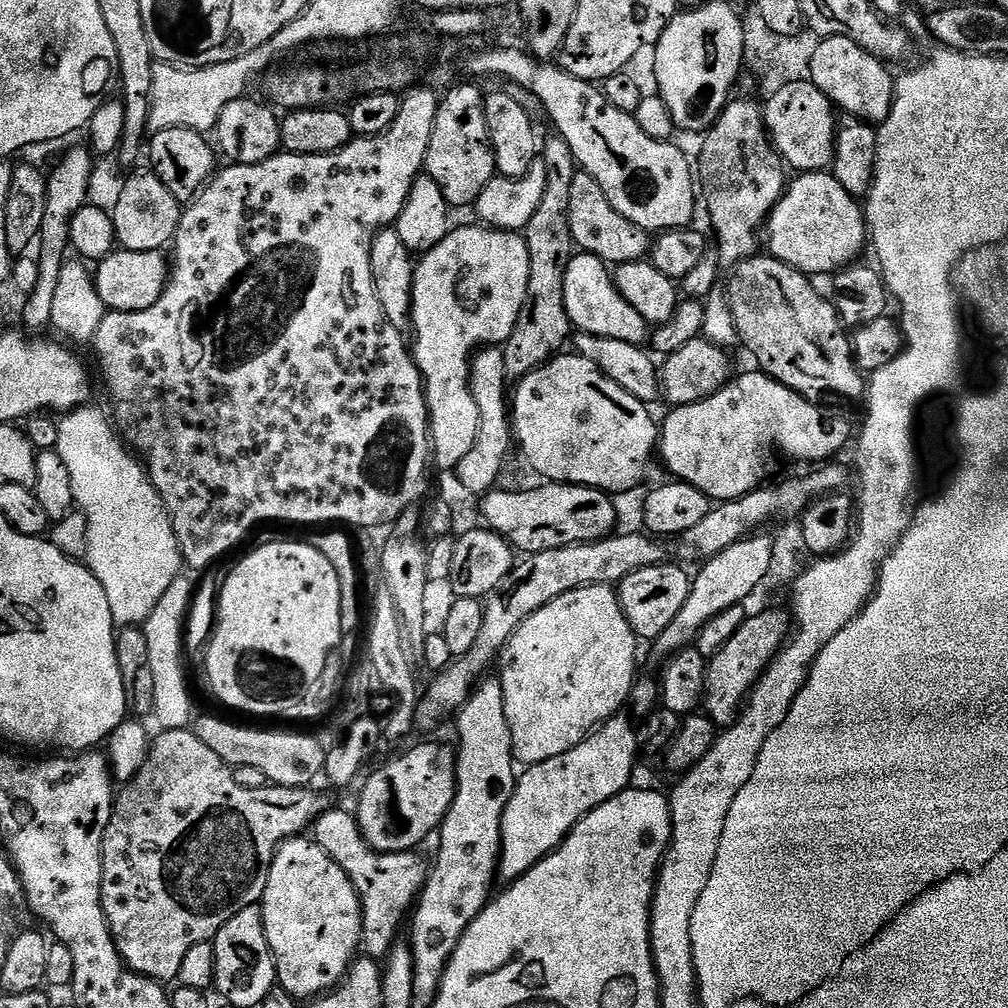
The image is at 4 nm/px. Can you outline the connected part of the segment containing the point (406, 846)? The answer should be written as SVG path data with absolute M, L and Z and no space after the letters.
M420 744L405 756L370 773L360 792L360 801L354 807L365 842L379 852L419 849L419 844L443 824L454 802L456 779L453 749L443 748L440 744Z

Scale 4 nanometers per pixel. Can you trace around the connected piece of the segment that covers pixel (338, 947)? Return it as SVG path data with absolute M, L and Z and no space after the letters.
M293 838L284 841L270 866L264 899L264 929L276 960L276 978L297 1002L307 1002L331 991L348 973L353 960L362 948L362 910L360 895L354 890L346 870L318 846L312 838Z

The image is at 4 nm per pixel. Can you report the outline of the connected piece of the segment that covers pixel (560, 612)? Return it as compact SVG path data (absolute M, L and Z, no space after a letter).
M606 584L570 590L530 614L508 639L498 660L498 679L506 702L513 757L524 766L546 762L578 746L593 729L618 715L629 703L633 685L638 680L636 644L638 638L630 622L626 622L626 614L622 614L617 589Z

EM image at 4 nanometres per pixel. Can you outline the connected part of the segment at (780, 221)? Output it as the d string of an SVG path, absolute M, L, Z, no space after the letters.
M828 170L806 172L795 178L797 180L787 185L784 197L774 206L766 221L767 251L809 278L817 278L823 272L835 274L855 265L869 239L857 197L842 190L842 182L838 182Z

